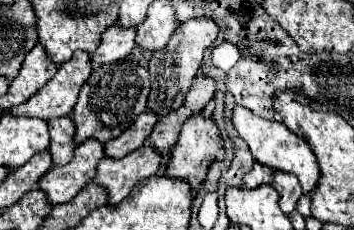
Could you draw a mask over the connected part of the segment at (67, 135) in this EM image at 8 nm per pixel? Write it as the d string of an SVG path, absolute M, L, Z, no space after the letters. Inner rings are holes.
M69 117L61 119L51 119L49 121L49 135L51 135L51 145L49 153L53 159L53 165L65 165L73 157L73 121Z

